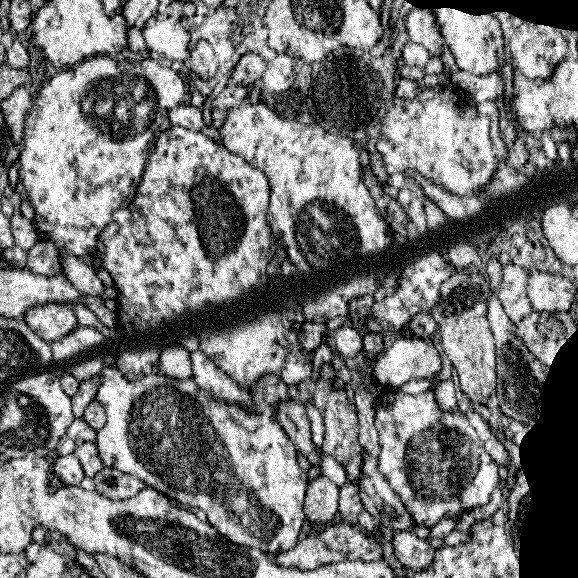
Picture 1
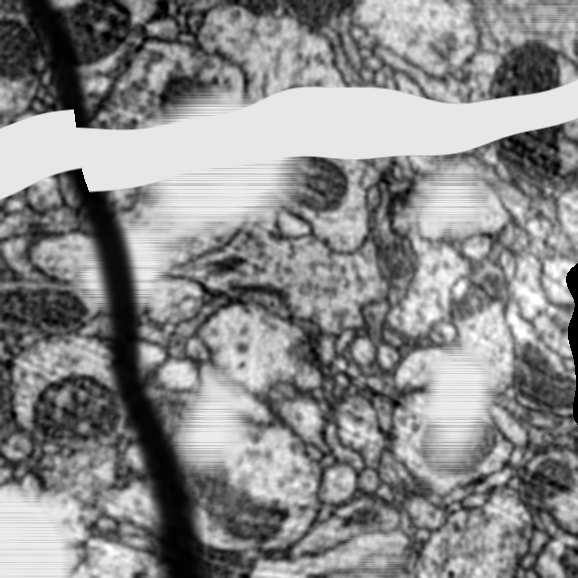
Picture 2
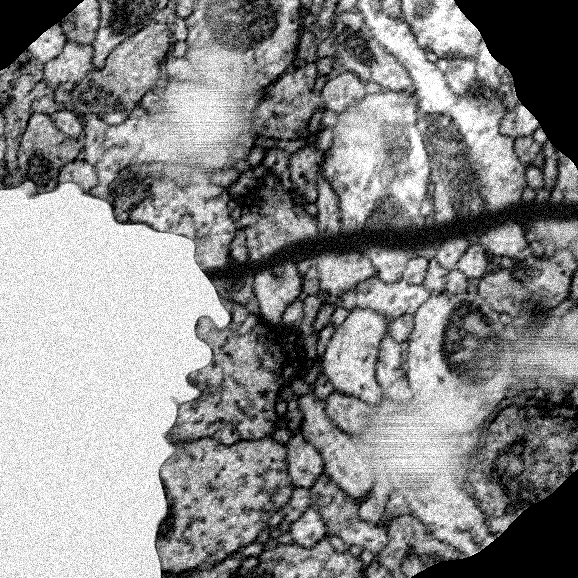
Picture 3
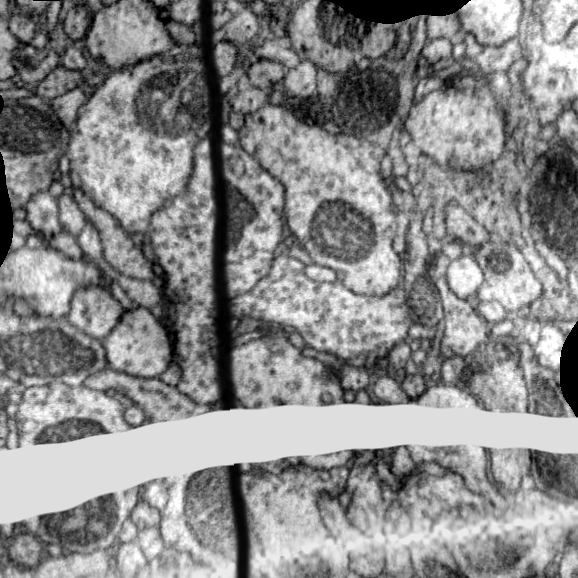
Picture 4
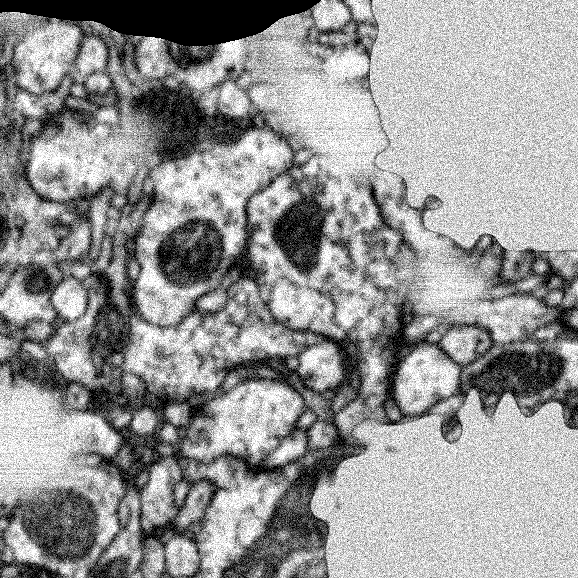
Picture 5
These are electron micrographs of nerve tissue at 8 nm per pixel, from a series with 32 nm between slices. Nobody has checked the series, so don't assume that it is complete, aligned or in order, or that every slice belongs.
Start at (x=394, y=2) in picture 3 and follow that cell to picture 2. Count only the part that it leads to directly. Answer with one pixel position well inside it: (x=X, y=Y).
(x=377, y=562)

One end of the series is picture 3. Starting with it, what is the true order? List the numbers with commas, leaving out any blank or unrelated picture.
3, 2, 1, 5, 4

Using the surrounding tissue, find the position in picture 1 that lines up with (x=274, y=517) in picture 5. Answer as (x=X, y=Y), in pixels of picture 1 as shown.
(x=227, y=457)

